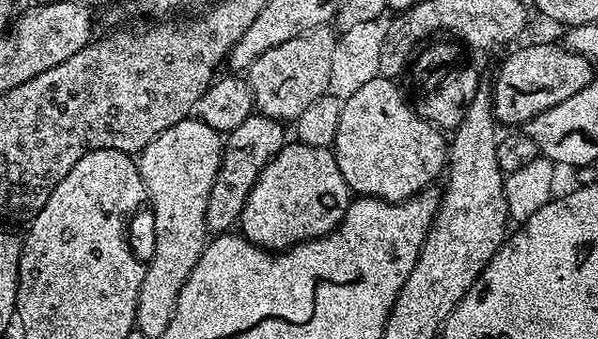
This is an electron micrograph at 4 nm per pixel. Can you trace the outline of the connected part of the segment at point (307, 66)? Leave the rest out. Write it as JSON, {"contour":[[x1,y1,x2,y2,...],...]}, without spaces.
{"contour":[[325,26,306,30,298,38,290,38,290,42,274,46,274,50,266,50,266,54,253,62,246,73,255,111,281,122,295,122,310,102,318,102,318,98,325,96,331,82,337,39,337,29]]}

